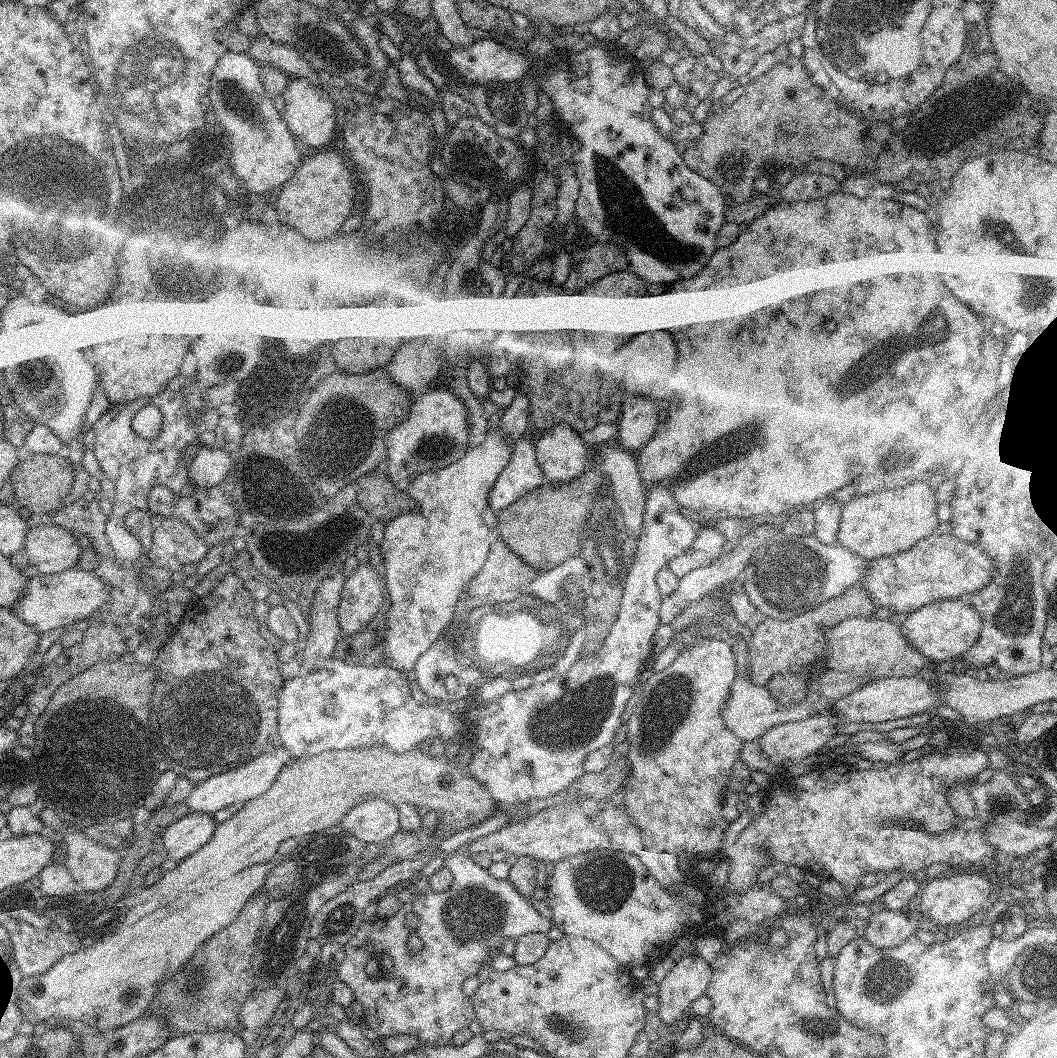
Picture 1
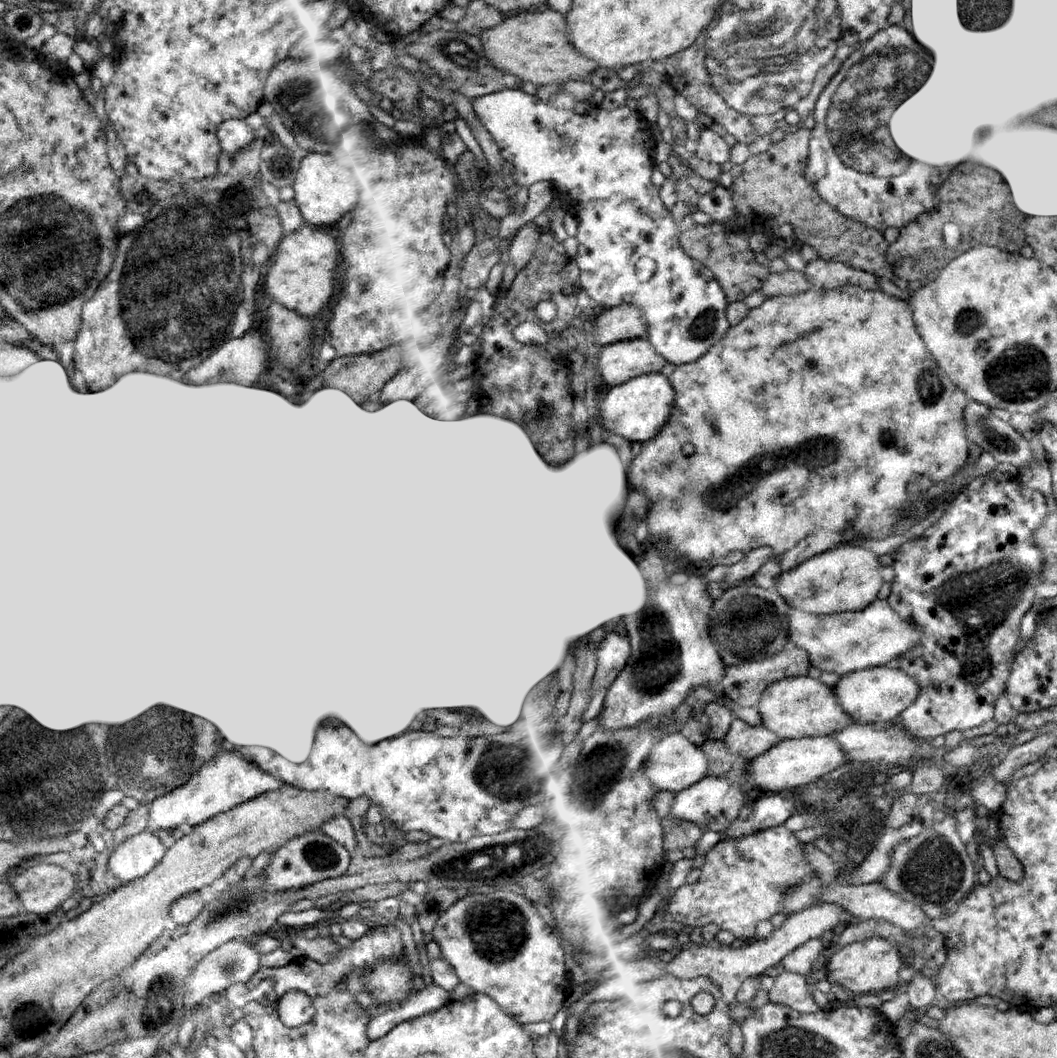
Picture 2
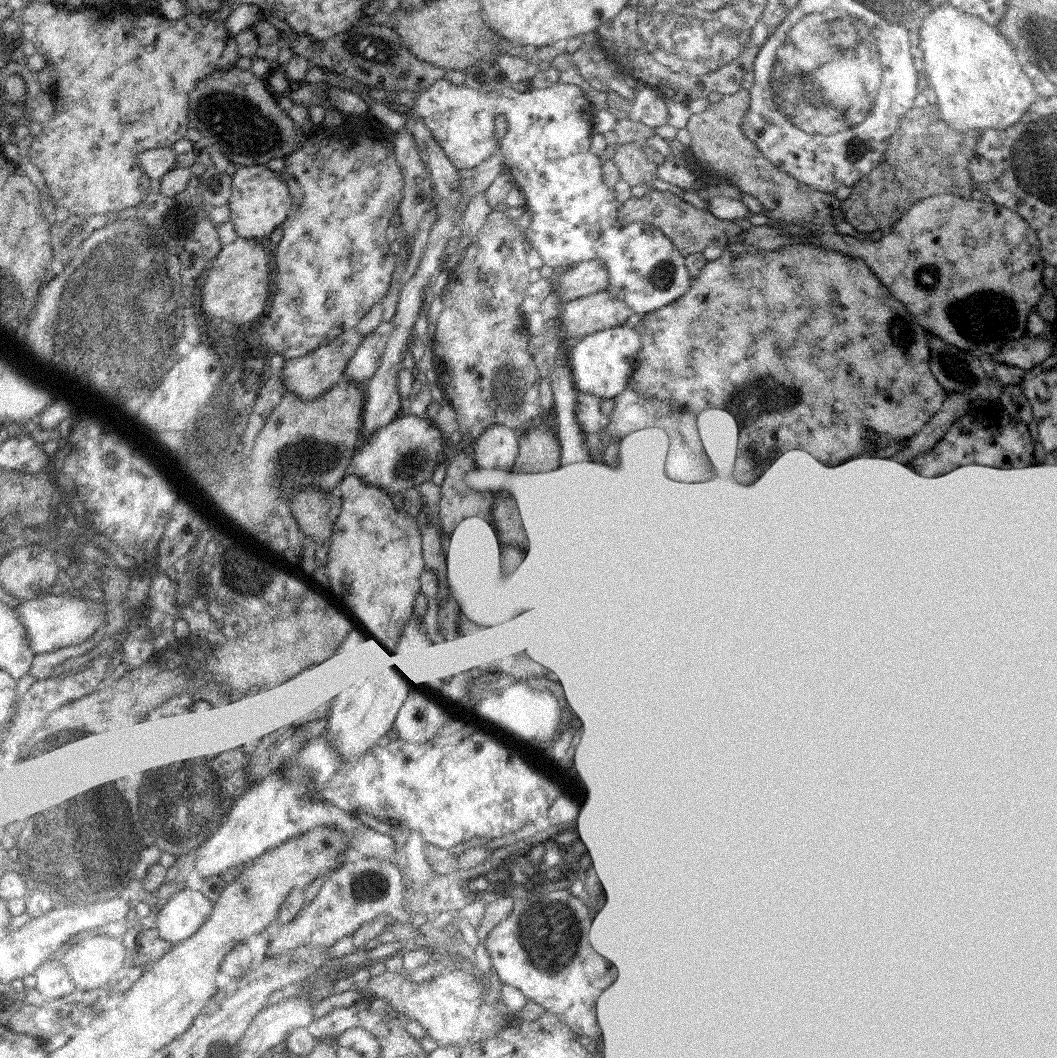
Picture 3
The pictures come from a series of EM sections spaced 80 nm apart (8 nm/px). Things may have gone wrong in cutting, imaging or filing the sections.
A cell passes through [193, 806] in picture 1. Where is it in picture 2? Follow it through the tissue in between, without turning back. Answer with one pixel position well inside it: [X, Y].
[229, 781]

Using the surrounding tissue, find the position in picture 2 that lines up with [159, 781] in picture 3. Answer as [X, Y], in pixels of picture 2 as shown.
[130, 731]

